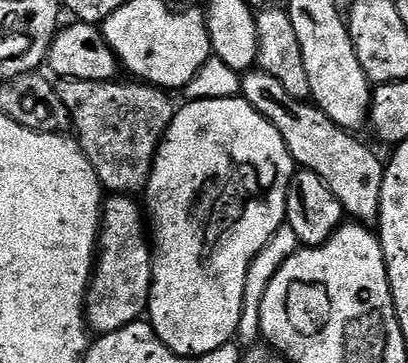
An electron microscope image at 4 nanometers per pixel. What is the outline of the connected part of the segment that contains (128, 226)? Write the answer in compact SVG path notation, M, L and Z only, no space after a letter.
M111 196L104 201L103 217L99 232L97 261L95 272L91 275L91 288L87 291L87 309L85 317L88 327L96 335L112 334L125 328L130 322L138 322L144 317L151 300L151 255L152 243L149 241L149 230L145 225L145 214L134 197Z

